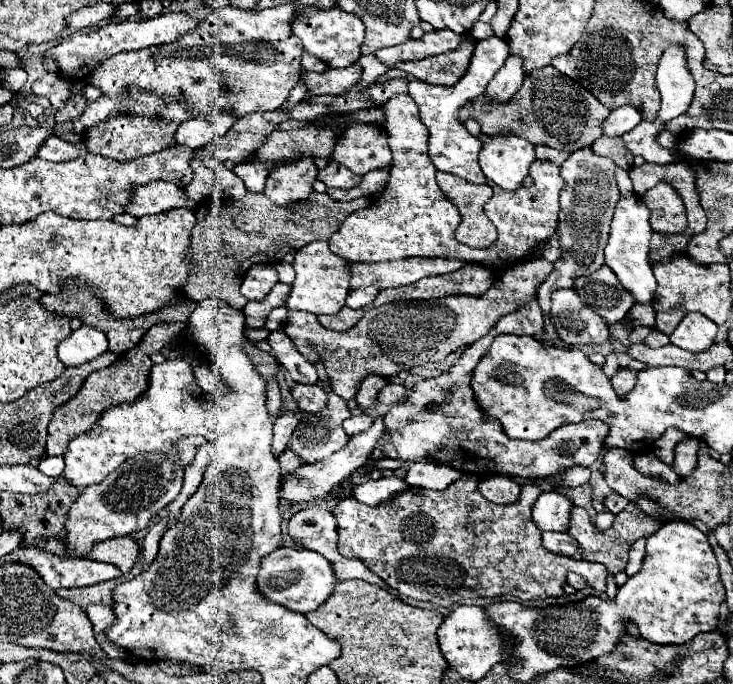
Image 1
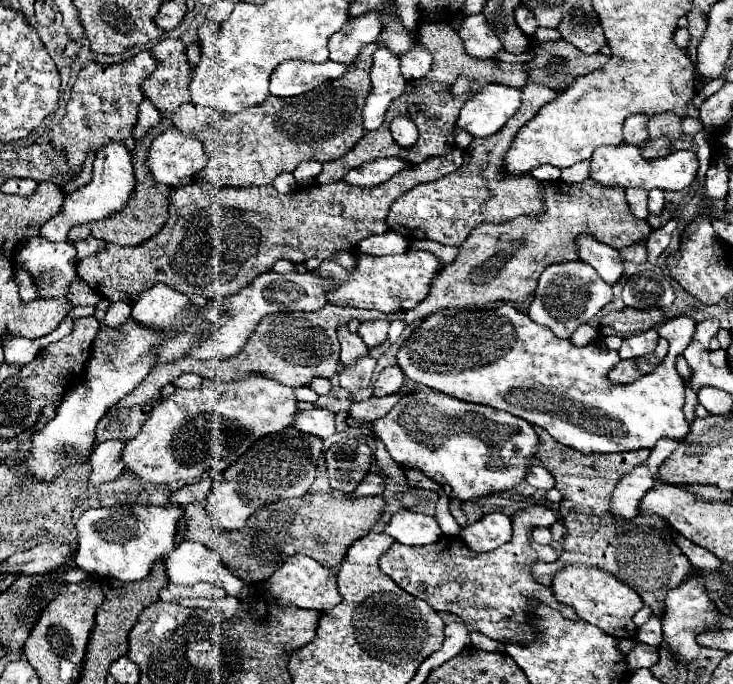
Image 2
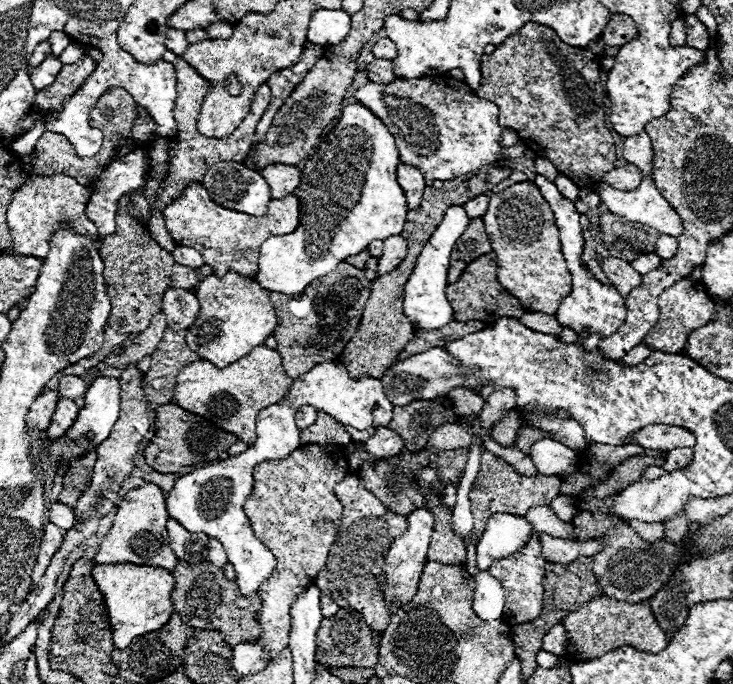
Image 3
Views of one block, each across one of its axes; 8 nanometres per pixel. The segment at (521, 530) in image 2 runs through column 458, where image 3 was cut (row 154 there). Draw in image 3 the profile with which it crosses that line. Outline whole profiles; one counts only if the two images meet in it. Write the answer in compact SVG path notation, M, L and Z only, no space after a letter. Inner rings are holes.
M528 22L518 34L506 38L502 46L496 46L492 54L484 54L480 70L482 82L476 94L480 98L490 98L490 102L500 108L500 124L512 128L532 152L540 158L548 158L558 172L568 176L576 186L592 186L606 172L616 168L614 138L606 128L606 112L600 104L600 56L564 44L548 26Z

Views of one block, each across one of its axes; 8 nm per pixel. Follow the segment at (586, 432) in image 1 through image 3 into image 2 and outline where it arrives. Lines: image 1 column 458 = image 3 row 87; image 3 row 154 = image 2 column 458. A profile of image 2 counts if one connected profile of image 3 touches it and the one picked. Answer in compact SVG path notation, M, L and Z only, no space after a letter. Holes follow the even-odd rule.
M418 388L408 398L400 398L400 402L384 418L380 418L380 422L374 422L374 434L386 444L390 456L398 464L418 466L434 482L452 486L452 494L458 502L496 494L524 480L528 458L532 458L536 454L534 450L540 446L532 424L526 420L484 404L468 404L428 388Z

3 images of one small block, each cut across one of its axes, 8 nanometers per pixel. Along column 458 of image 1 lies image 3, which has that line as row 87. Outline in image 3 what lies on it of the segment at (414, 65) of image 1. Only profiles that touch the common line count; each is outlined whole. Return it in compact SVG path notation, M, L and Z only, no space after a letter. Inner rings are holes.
M84 48L84 56L78 62L62 66L62 70L58 72L58 78L46 90L36 92L34 106L42 106L42 108L58 108L58 106L62 106L62 102L66 98L76 94L76 90L94 72L94 68L96 68L96 62L88 54L88 48Z

